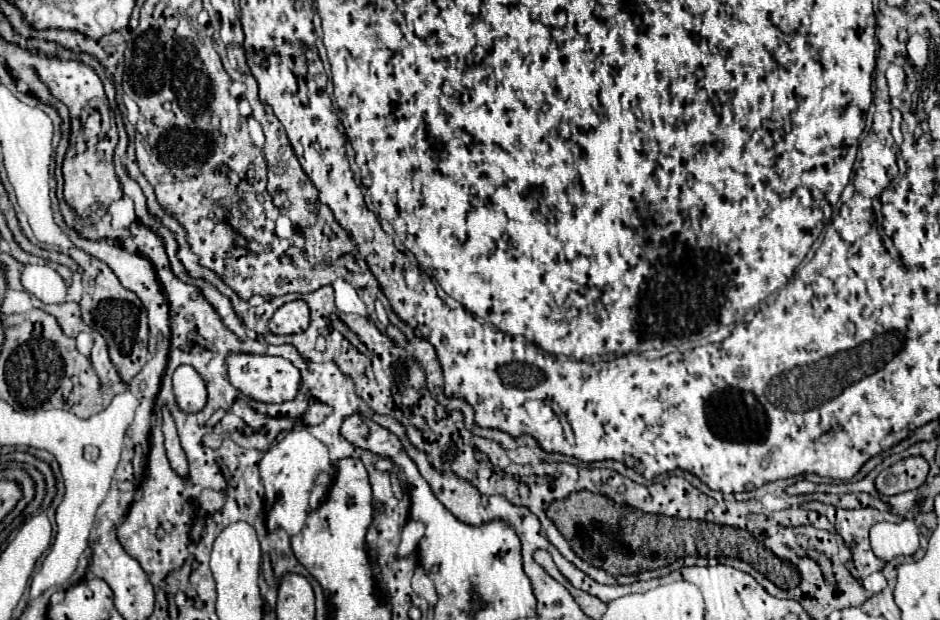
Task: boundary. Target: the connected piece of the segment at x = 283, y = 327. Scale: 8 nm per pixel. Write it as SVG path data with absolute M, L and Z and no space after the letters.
M303 300L283 304L269 320L269 332L273 334L297 334L309 326L309 308Z

